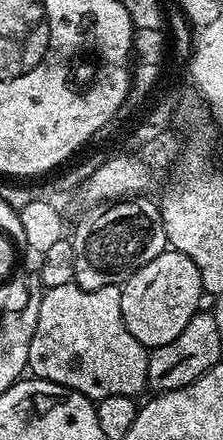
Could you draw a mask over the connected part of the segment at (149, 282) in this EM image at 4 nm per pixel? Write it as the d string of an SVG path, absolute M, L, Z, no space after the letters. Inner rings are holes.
M167 248L165 253L156 255L152 263L144 263L140 271L136 271L126 281L122 282L120 295L120 311L124 315L124 323L128 331L147 350L160 347L164 343L172 343L184 327L188 327L188 319L199 312L198 305L204 300L200 271L188 255Z

